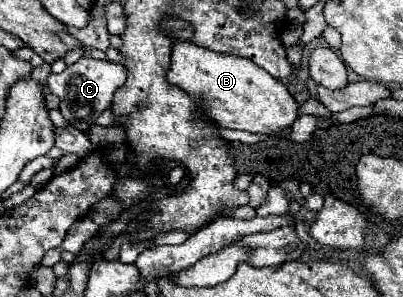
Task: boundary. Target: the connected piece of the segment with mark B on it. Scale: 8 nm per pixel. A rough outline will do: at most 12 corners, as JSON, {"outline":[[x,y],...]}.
{"outline":[[173,43],[167,81],[217,125],[279,133],[299,117],[251,59]]}

